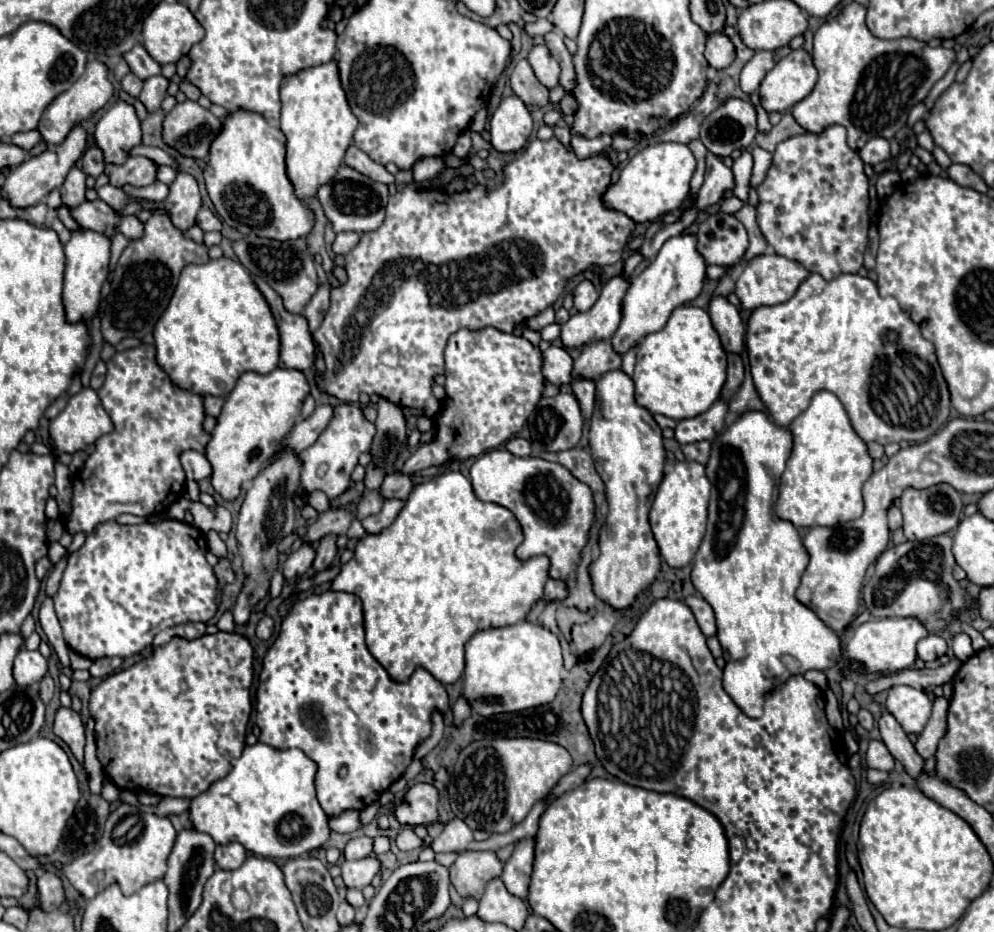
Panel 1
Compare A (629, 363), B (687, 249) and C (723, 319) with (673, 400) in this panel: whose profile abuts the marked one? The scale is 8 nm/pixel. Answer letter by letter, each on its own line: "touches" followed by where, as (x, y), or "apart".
A: touches (636, 360)
B: touches (663, 325)
C: touches (717, 332)

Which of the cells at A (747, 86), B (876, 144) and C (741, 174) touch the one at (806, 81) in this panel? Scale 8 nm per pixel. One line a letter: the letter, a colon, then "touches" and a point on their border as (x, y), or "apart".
A: touches (772, 68)
B: apart
C: apart

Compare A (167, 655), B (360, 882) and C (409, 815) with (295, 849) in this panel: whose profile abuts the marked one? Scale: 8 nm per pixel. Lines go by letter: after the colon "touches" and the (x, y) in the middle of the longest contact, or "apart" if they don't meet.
A: touches (221, 777)
B: apart
C: apart

